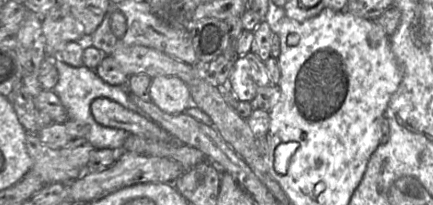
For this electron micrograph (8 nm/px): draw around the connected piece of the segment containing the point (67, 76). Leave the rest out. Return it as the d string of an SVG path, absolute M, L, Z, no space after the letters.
M58 57L54 58L59 79L53 91L61 100L68 114L68 119L64 123L67 134L72 139L85 138L95 149L108 148L115 151L121 151L130 133L123 129L105 127L98 124L91 114L90 105L96 98L107 98L120 104L127 110L139 113L139 108L132 101L126 85L110 85L104 82L93 69L89 69L85 66L72 67L58 59Z

